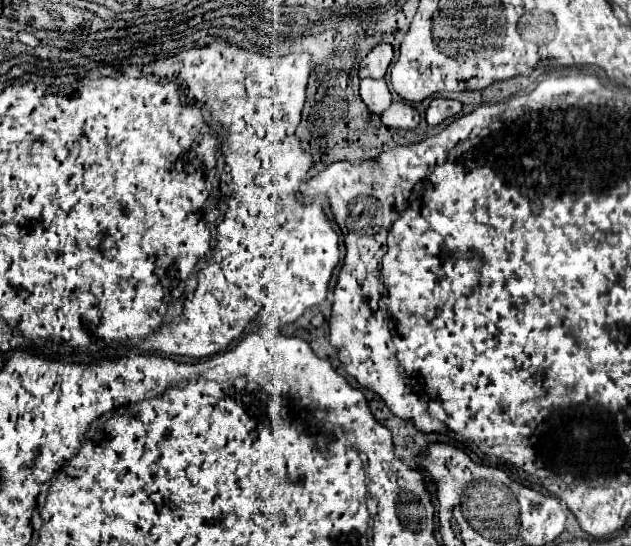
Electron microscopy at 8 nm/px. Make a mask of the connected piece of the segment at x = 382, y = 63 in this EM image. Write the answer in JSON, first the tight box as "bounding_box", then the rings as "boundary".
{"bounding_box":[360,45,392,79],"boundary":[[[376,45],[360,63],[360,79],[372,77],[372,79],[382,79],[390,67],[392,61],[392,45]]]}

